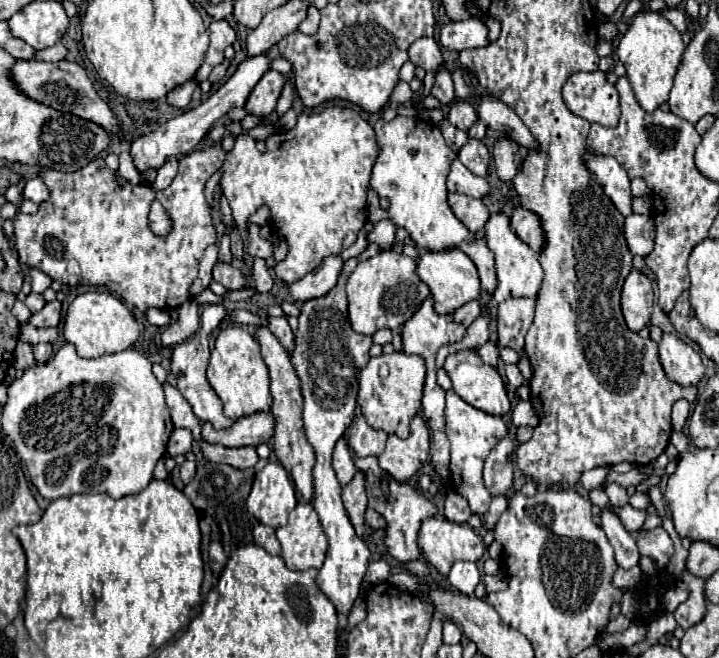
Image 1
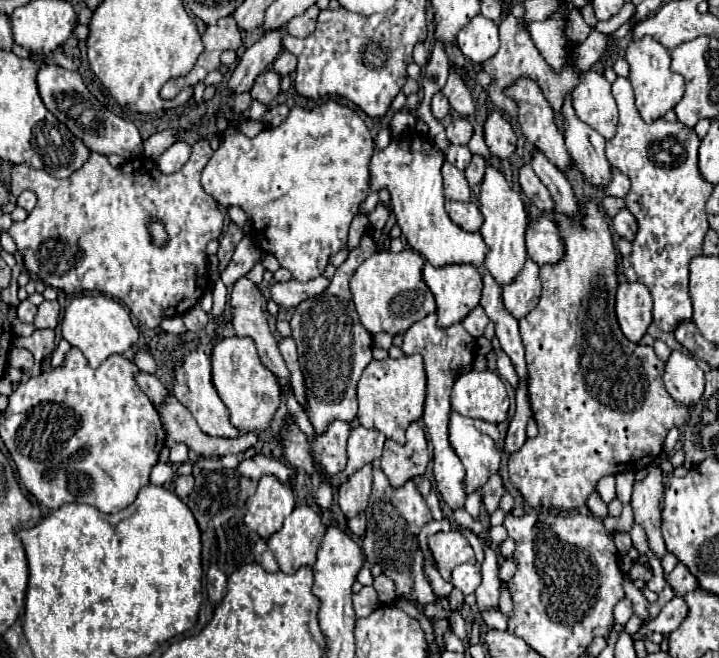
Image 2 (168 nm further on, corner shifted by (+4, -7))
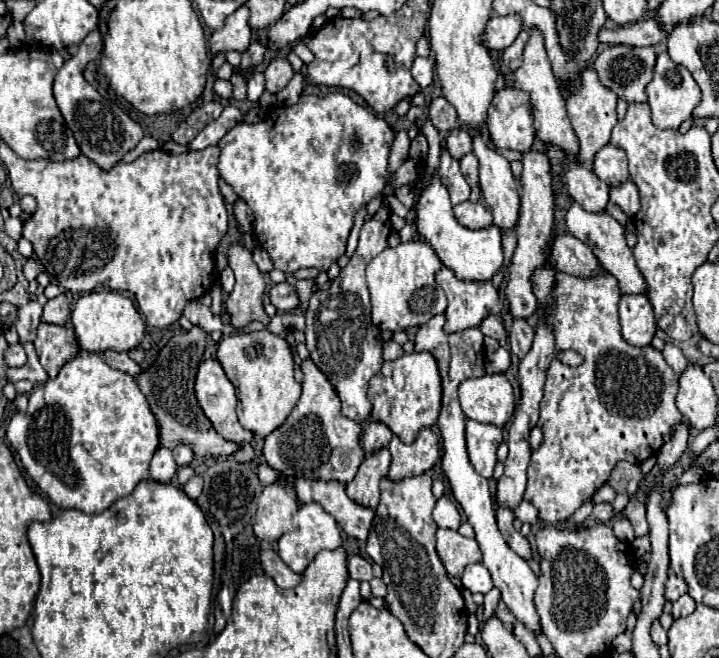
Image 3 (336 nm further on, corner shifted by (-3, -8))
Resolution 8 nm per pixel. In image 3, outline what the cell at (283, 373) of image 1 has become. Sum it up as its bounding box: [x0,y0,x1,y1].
[224,244,270,328]

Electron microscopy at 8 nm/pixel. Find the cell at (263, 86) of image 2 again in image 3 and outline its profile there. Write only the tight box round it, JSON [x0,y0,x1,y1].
[264,58,294,94]

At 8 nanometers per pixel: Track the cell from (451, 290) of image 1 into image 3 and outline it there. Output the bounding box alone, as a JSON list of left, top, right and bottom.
[436,268,502,334]

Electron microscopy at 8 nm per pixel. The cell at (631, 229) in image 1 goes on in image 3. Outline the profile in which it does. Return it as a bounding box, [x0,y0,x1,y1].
[610,176,640,216]

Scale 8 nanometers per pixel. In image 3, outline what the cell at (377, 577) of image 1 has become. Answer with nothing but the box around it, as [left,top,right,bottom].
[348,556,372,580]

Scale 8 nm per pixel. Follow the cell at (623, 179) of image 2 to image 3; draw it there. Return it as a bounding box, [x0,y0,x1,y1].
[592,144,628,186]

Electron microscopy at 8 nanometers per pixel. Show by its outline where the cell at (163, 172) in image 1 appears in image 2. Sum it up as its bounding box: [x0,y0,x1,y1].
[155,141,191,175]

